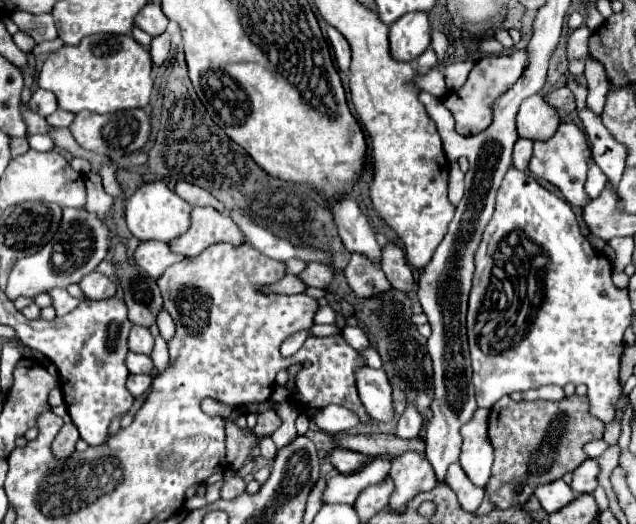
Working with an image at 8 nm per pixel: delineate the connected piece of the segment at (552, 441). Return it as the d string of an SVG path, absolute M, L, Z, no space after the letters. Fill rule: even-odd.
M572 395L562 401L512 401L502 397L488 419L488 439L494 447L492 477L486 485L490 501L500 507L522 507L540 483L550 483L572 473L584 459L584 445L602 439L604 423L588 415L588 397Z

